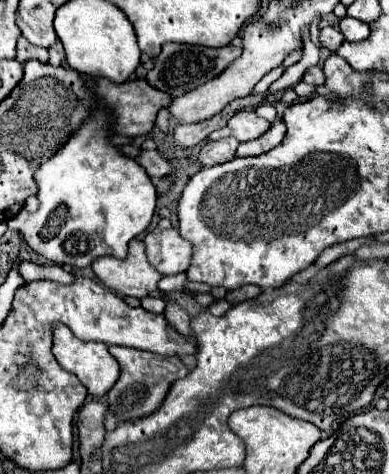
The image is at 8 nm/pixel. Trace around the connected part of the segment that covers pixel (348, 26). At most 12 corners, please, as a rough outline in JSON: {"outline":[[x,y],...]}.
{"outline":[[343,17],[339,29],[345,41],[369,37],[369,25],[353,17]]}

